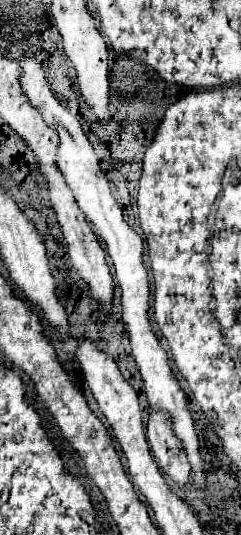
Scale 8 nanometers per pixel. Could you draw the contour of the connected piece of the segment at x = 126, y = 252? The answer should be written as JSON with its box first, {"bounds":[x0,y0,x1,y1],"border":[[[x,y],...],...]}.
{"bounds":[18,56,206,490],"border":[[[22,56],[18,60],[20,64],[20,86],[26,94],[26,98],[32,102],[32,106],[36,108],[36,112],[44,118],[44,122],[48,122],[48,126],[54,126],[60,142],[56,148],[56,164],[60,164],[60,172],[64,174],[64,180],[68,182],[80,210],[84,212],[84,216],[88,218],[88,222],[92,224],[92,230],[102,236],[102,240],[106,242],[106,250],[112,258],[112,264],[116,268],[116,280],[118,286],[122,290],[122,320],[126,324],[128,336],[130,336],[130,346],[132,346],[132,356],[136,360],[136,366],[142,374],[144,380],[144,392],[148,396],[148,404],[152,410],[164,410],[172,422],[172,432],[176,434],[176,438],[180,438],[186,458],[192,466],[192,480],[196,486],[200,486],[202,490],[206,488],[206,472],[204,472],[204,462],[200,456],[200,444],[198,444],[198,434],[192,422],[192,416],[186,408],[188,400],[186,394],[180,392],[180,384],[176,380],[176,376],[172,376],[172,368],[168,362],[168,354],[164,352],[164,348],[160,346],[152,324],[150,324],[150,316],[148,316],[148,272],[144,268],[142,262],[142,238],[126,224],[126,220],[122,218],[122,208],[118,206],[116,198],[112,196],[110,184],[106,180],[106,176],[102,174],[100,166],[98,166],[98,158],[94,154],[94,148],[90,146],[80,122],[76,116],[72,116],[52,94],[50,84],[44,76],[42,64],[34,58],[34,56]]]}

